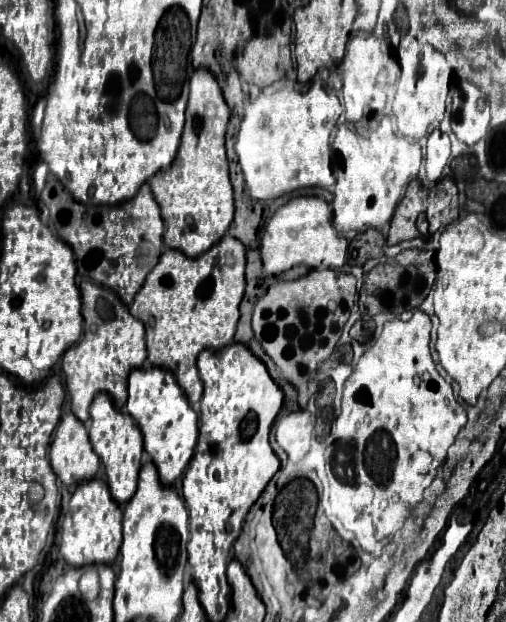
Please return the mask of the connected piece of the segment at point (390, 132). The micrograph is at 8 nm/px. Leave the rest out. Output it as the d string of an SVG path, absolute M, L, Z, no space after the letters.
M386 116L376 128L356 130L354 126L338 124L332 150L342 168L342 172L336 172L336 186L332 192L332 218L338 232L348 236L366 228L386 230L394 206L402 200L408 182L418 176L422 162L420 146L398 134L392 120Z

